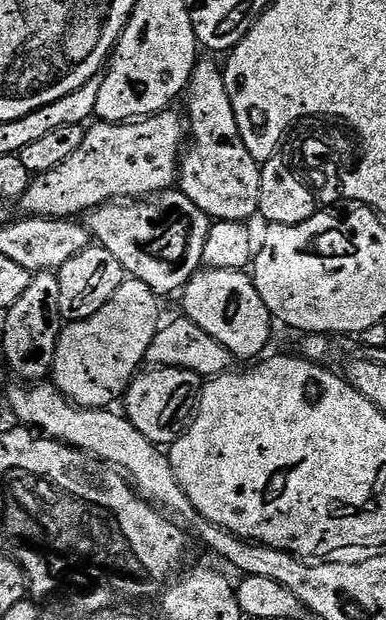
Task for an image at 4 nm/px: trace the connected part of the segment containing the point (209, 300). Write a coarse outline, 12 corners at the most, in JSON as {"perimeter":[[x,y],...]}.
{"perimeter":[[200,269],[185,318],[257,360],[272,316],[246,271]]}

